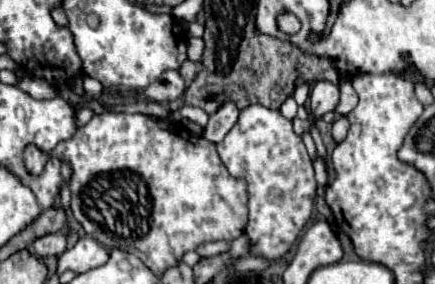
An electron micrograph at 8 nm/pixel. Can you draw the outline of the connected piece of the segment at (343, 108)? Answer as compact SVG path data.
M340 83L340 103L336 107L336 113L340 115L348 115L354 107L356 107L358 99L356 99L356 91L350 83Z

